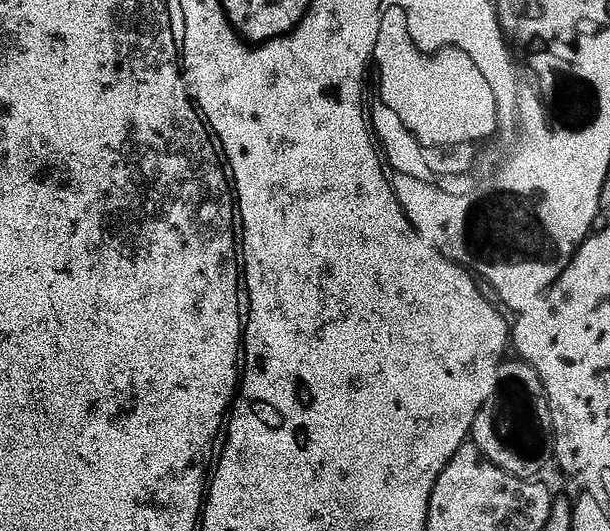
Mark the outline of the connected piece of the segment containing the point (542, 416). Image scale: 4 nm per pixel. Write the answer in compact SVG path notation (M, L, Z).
M520 361L502 362L497 374L498 384L505 387L505 400L501 403L501 415L493 405L486 405L475 417L471 441L499 469L520 479L536 480L537 475L554 458L553 422L551 409L545 396L545 387L537 378L535 369Z

